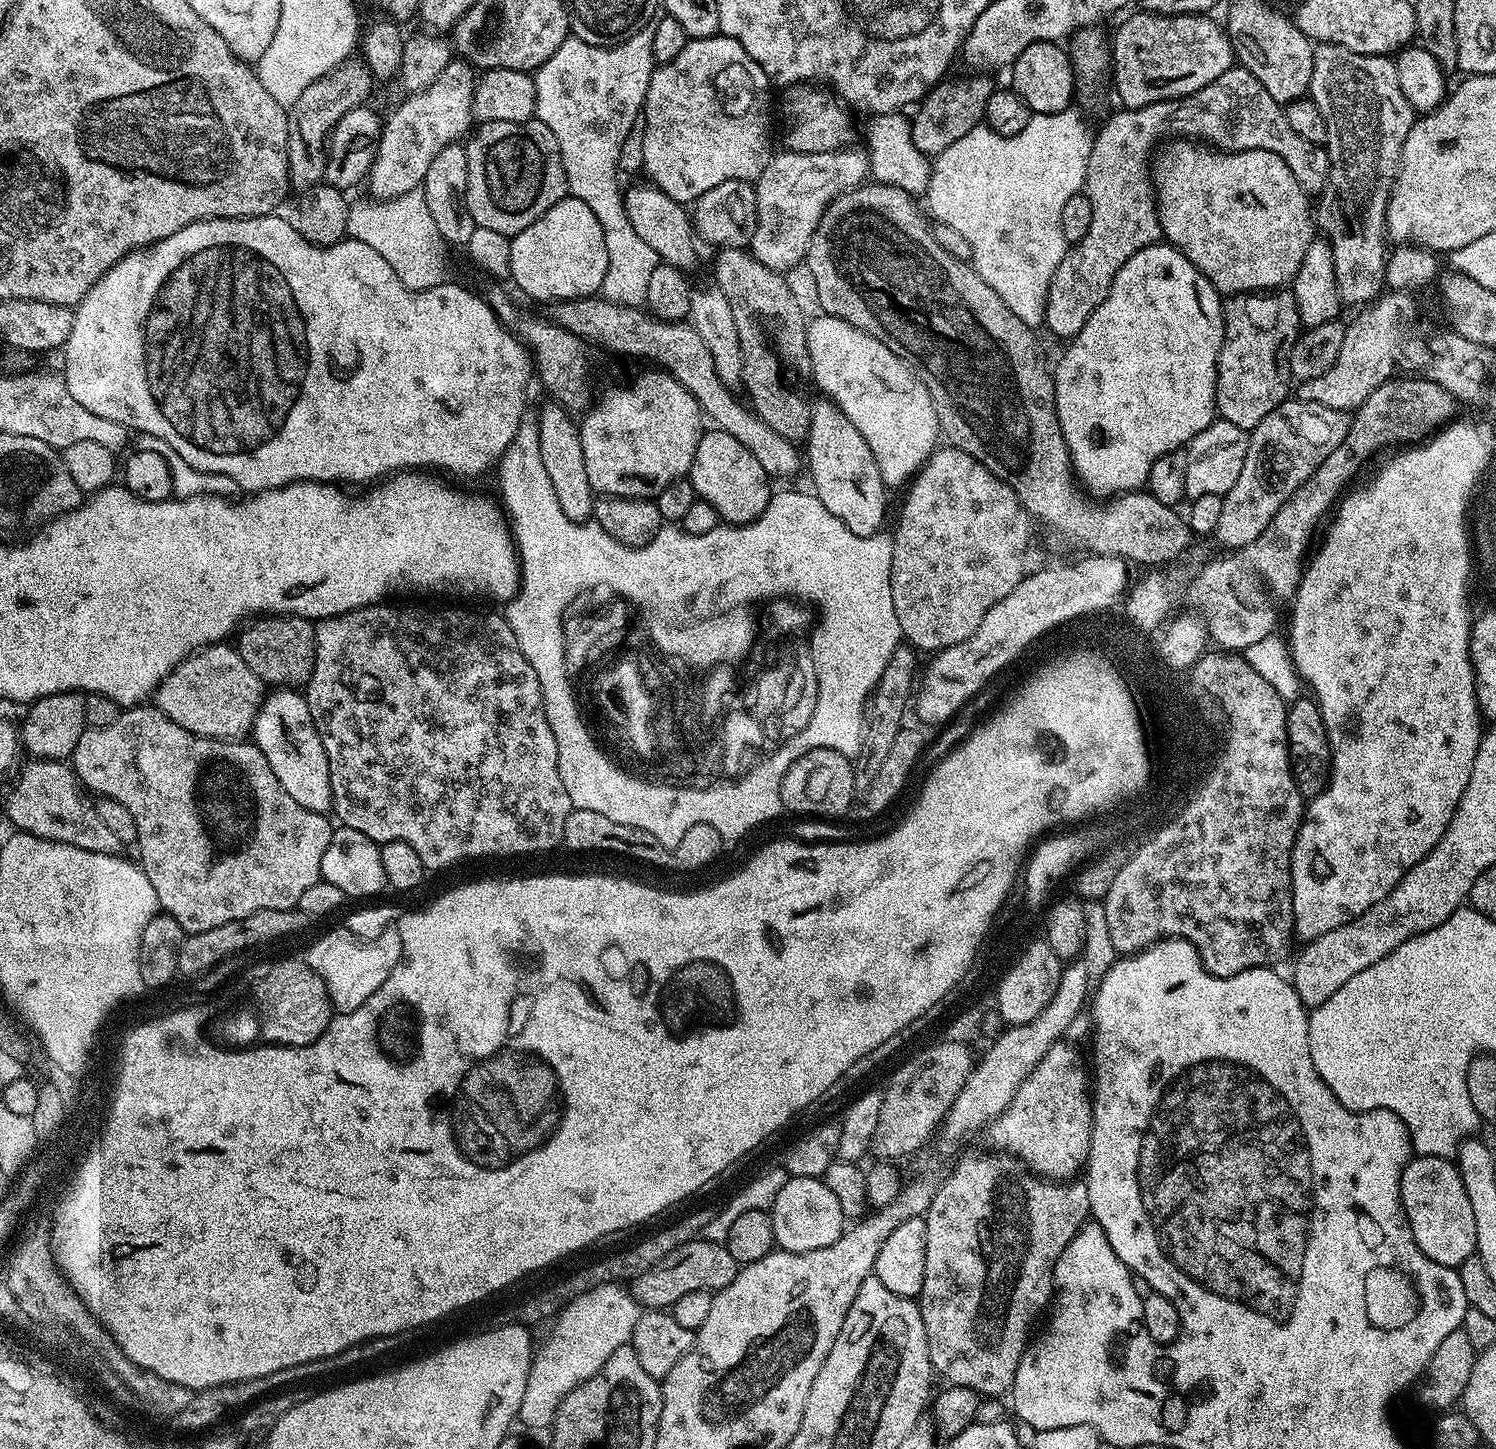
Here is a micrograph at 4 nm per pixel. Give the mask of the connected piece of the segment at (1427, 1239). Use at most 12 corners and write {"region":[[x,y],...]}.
{"region":[[1413,1155],[1400,1204],[1426,1259],[1476,1255],[1474,1210],[1451,1159]]}

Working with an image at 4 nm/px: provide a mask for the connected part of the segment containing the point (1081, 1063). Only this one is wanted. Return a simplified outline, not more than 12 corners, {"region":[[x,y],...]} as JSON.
{"region":[[1056,1043],[987,1125],[993,1149],[1046,1180],[1092,1145],[1086,1060]]}

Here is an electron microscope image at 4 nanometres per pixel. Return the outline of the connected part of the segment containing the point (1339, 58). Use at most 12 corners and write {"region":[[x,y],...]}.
{"region":[[1315,45],[1314,224],[1345,305],[1386,288],[1386,210],[1418,116],[1395,59]]}

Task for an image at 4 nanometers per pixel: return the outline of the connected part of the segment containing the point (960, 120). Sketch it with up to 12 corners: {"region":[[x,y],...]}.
{"region":[[968,74],[936,85],[911,117],[929,158],[984,119],[997,81]]}

